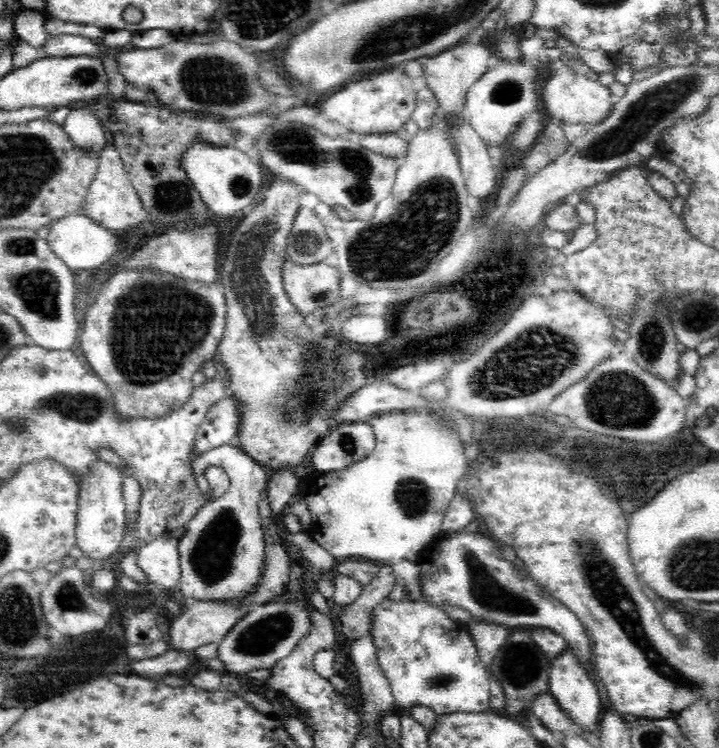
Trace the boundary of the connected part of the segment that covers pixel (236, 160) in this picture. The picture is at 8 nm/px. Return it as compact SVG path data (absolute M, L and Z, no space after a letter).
M192 144L182 156L182 169L187 179L194 185L202 201L214 214L234 216L253 207L262 186L262 165L249 152L240 152L236 147Z

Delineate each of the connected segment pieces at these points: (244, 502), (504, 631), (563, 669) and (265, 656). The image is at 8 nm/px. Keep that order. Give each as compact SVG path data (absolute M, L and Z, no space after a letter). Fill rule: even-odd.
M233 443L208 450L202 456L198 456L191 465L195 477L204 474L207 466L221 466L231 479L231 485L224 496L219 496L216 500L201 506L190 522L187 522L186 534L178 541L181 564L181 577L178 586L188 601L230 600L237 603L251 593L263 569L266 542L262 525L265 521L260 517L258 503L265 497L270 473L264 466L248 456L239 445Z
M471 618L466 626L477 647L480 661L490 668L500 648L506 643L508 636L513 633L512 627L481 623L477 622L476 618Z
M568 648L563 654L551 658L550 677L548 691L564 712L585 732L597 732L599 719L602 712L602 700L598 694L598 688L594 685L594 679L590 677L587 668L579 662L574 653Z
M282 600L266 602L264 604L255 605L253 610L245 614L243 620L235 625L229 631L229 634L220 642L218 646L218 659L222 660L226 672L229 674L245 674L258 668L271 669L279 660L287 658L294 652L298 644L310 634L312 630L312 621L310 621L310 613L305 600Z

